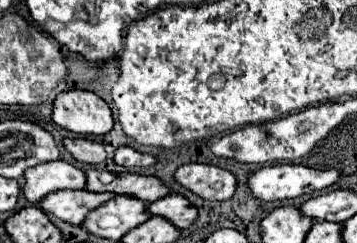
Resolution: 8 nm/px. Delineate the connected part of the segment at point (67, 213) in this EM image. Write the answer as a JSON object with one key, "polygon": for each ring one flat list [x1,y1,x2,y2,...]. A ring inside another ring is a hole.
{"polygon":[[87,189,55,191,55,193,49,193,41,201,41,207,43,207,45,213,53,213,53,215,57,215,63,221,69,221,73,225,81,225,83,219,87,217,87,211,107,203,113,197,115,195,93,193,93,191,87,191]]}

